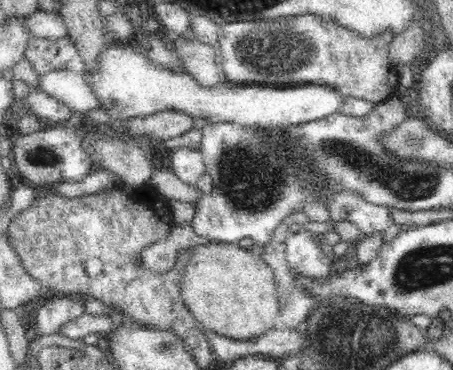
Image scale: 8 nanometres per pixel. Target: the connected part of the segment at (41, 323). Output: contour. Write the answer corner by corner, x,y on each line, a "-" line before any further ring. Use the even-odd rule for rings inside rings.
56,295
37,310
35,330
31,338
60,334
62,327
79,319
85,312
85,306
78,296

